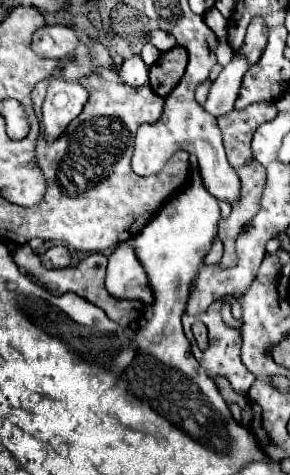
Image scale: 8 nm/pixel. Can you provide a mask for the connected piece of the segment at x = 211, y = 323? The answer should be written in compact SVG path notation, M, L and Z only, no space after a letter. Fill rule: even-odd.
M216 301L216 303L212 303L210 307L208 307L208 311L204 311L202 315L196 315L196 317L190 317L190 315L184 315L182 317L182 325L184 325L184 333L186 333L186 337L190 339L190 343L192 343L192 353L194 353L194 357L196 357L196 361L200 363L200 367L214 379L214 377L218 377L218 375L222 375L222 377L226 377L228 381L230 381L230 385L232 385L232 389L236 391L236 393L240 393L240 395L248 395L248 391L250 391L250 387L252 387L252 383L254 383L254 375L244 367L244 363L240 361L240 331L238 329L230 329L224 321L222 321L222 317L220 317L220 307L222 307L222 303L220 301ZM196 321L202 321L206 327L208 327L208 337L210 337L210 347L206 349L206 351L200 351L198 349L198 345L196 345L196 341L194 341L194 337L192 337L192 323L196 323Z

